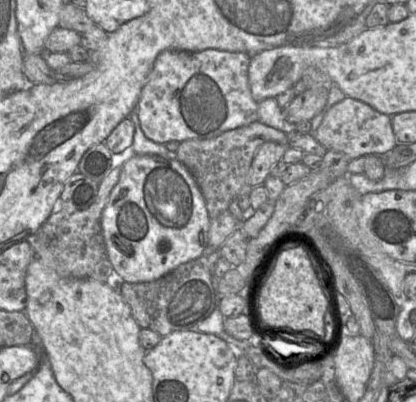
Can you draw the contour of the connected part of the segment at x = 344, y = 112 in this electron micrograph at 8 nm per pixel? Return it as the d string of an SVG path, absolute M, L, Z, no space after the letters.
M350 97L334 104L326 112L313 137L327 150L345 153L351 159L372 154L384 155L398 144L390 116Z

